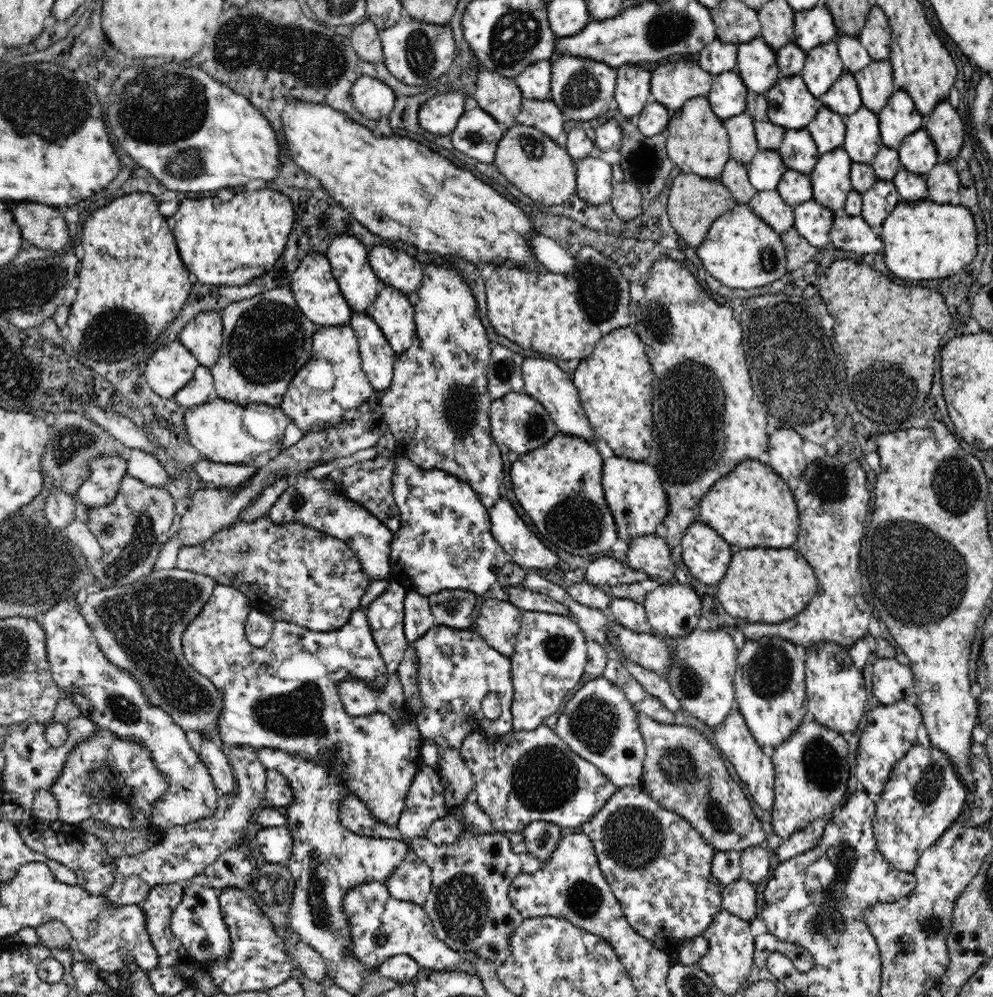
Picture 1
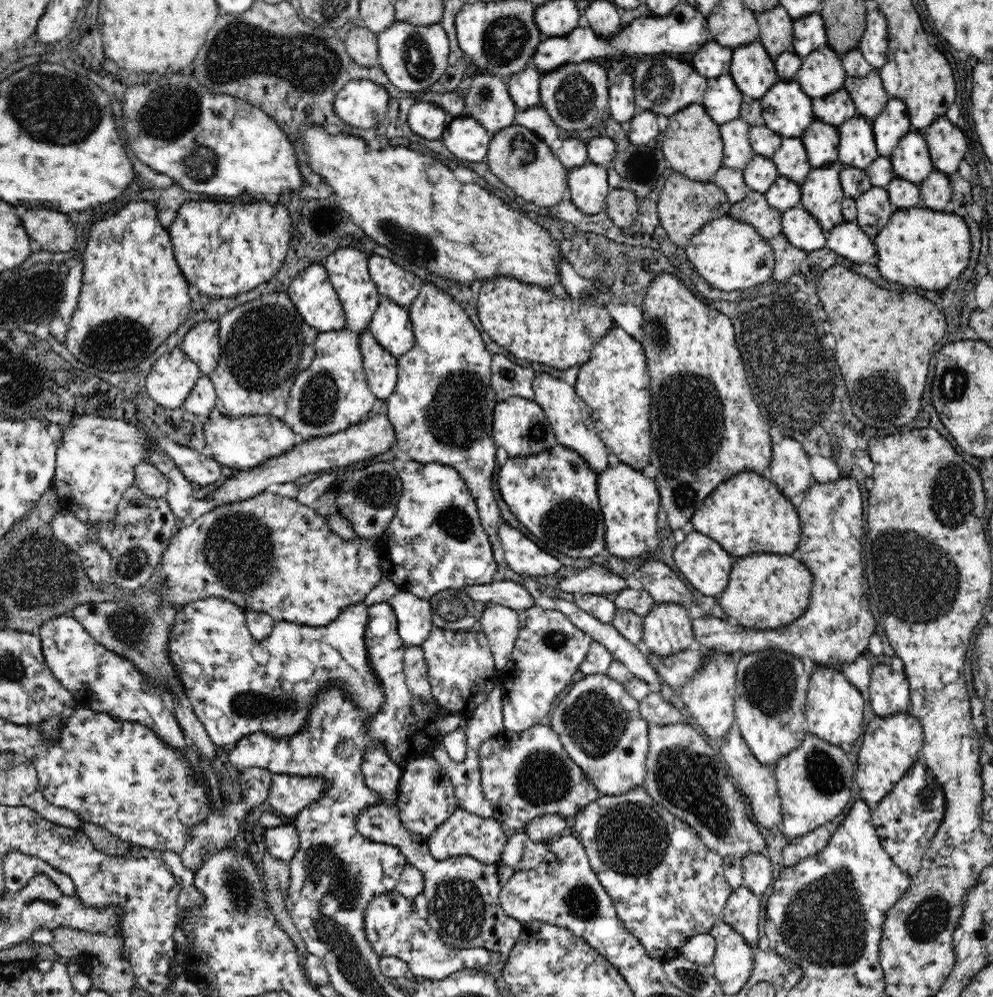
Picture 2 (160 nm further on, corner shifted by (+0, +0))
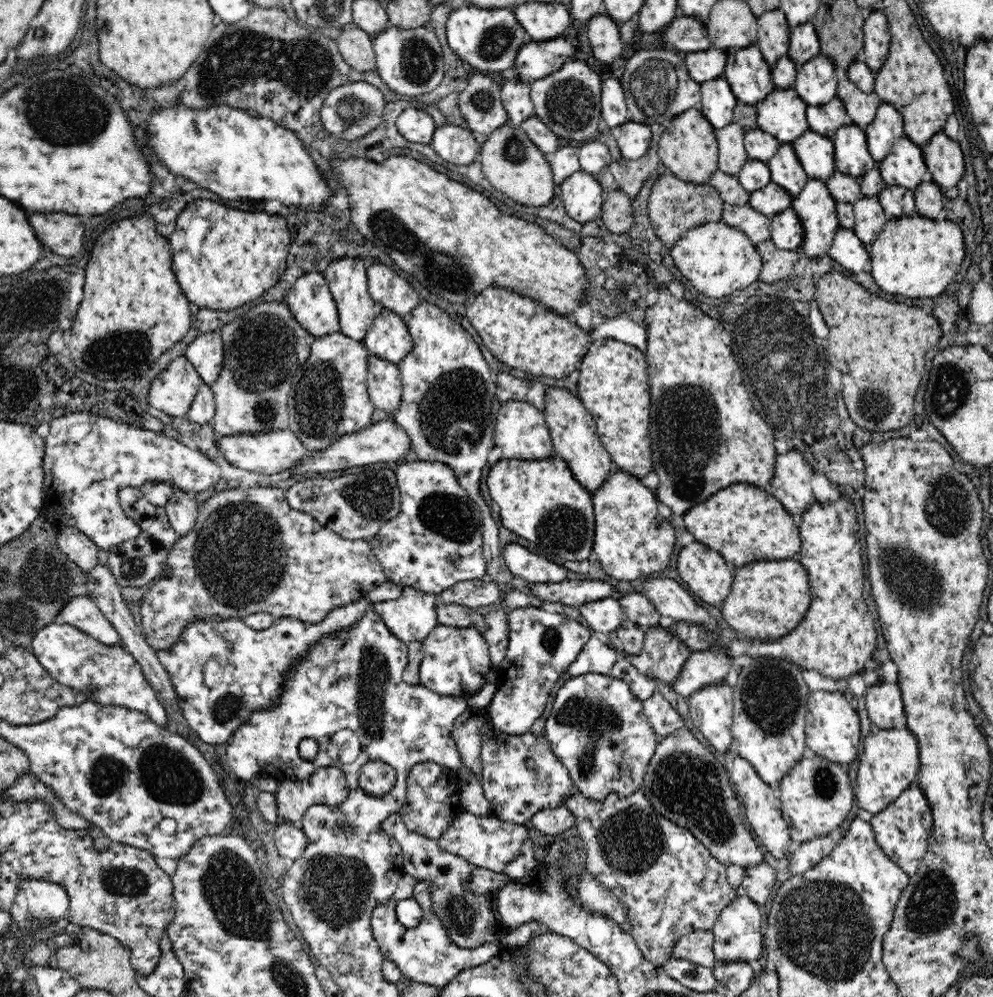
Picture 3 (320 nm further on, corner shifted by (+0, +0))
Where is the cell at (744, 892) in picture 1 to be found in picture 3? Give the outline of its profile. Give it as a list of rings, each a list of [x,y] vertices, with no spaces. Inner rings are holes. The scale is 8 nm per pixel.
[[[738,892],[738,896],[722,910],[712,929],[712,933],[714,933],[714,964],[757,961],[764,951],[762,920],[765,915],[765,910],[756,905],[748,895]]]

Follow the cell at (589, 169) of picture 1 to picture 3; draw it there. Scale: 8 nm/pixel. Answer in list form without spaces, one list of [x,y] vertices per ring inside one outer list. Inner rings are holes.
[[[582,170],[571,174],[558,186],[564,211],[580,224],[600,217],[604,193],[605,189],[596,176]]]

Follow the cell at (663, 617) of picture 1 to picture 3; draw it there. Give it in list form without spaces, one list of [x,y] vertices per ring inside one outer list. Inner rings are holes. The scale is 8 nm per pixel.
[[[654,627],[646,631],[643,650],[652,658],[649,675],[659,678],[671,688],[692,653],[668,629],[662,627]]]

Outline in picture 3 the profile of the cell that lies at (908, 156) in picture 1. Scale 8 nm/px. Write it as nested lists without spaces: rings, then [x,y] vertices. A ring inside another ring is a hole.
[[[906,136],[894,143],[892,150],[877,163],[877,167],[887,186],[914,189],[929,178],[923,149]]]

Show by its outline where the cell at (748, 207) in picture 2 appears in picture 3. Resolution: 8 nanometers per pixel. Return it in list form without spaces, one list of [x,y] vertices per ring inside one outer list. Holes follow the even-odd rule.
[[[723,203],[722,221],[741,230],[755,245],[770,240],[772,216],[762,215],[748,203],[740,206]]]

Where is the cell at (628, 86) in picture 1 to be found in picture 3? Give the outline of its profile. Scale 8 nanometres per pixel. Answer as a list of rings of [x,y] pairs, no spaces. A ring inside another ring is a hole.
[[[608,78],[602,81],[601,119],[613,131],[629,122],[624,91],[619,79]]]

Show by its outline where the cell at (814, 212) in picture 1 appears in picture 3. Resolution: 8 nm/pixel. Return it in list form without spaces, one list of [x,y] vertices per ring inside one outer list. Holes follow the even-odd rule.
[[[792,207],[773,215],[770,228],[770,240],[780,250],[794,250],[802,242],[802,223]]]

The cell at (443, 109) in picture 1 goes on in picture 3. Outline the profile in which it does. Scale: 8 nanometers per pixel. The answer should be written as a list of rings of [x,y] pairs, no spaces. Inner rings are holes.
[[[412,105],[400,112],[396,120],[396,130],[408,142],[429,144],[437,129],[434,120],[426,111]]]

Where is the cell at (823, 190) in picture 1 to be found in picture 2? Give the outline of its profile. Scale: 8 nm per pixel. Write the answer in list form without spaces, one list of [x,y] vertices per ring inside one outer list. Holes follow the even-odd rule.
[[[836,161],[824,168],[811,169],[800,185],[799,206],[818,221],[824,234],[845,221],[842,214],[845,196],[838,178],[843,168],[843,164]]]

